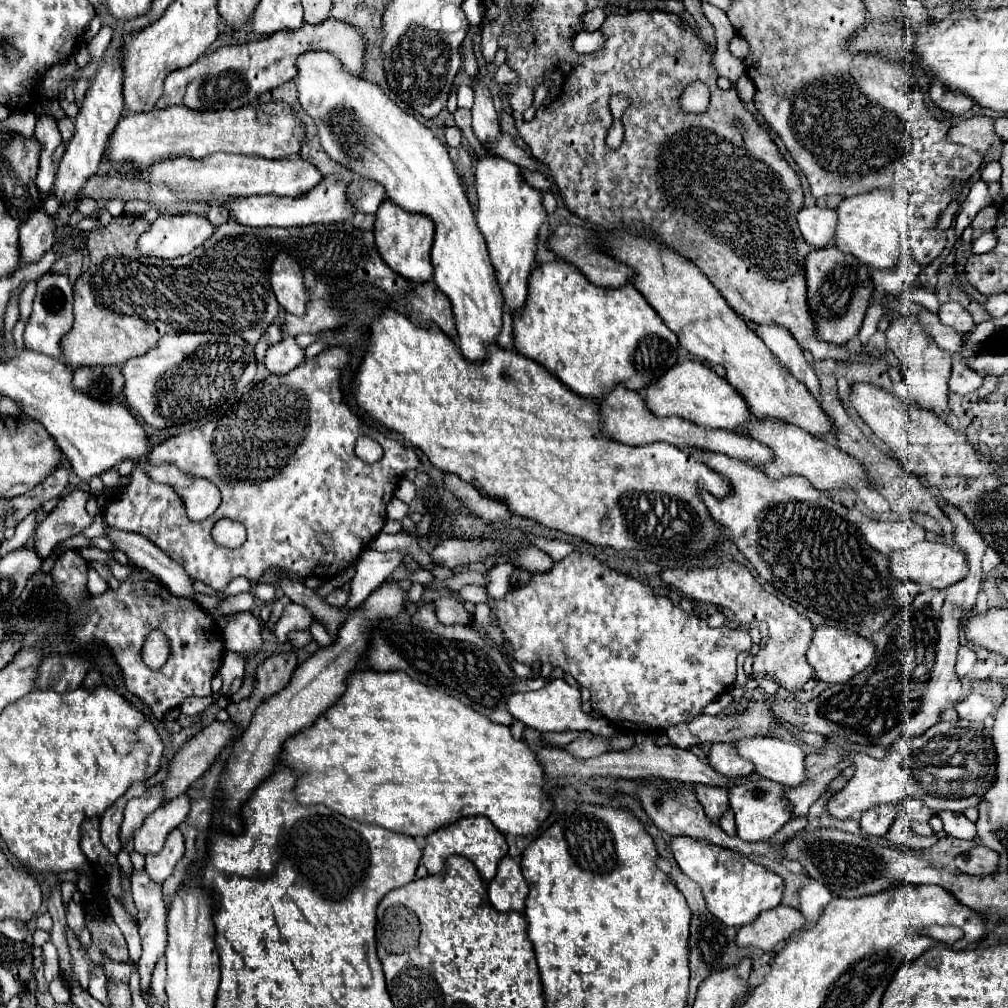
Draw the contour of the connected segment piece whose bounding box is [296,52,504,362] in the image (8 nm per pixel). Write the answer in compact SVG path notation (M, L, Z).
M306 52L296 60L298 76L296 86L300 94L300 104L308 112L308 116L314 120L320 136L320 144L324 152L354 172L358 178L366 178L372 182L378 182L386 188L386 196L390 202L400 206L406 212L424 214L432 218L436 232L434 232L434 244L432 244L432 266L434 266L434 282L440 286L440 290L450 298L454 306L456 316L456 328L460 336L460 350L466 358L476 362L478 358L486 358L486 344L494 342L502 328L502 306L504 298L494 278L494 268L488 258L484 236L480 234L474 214L470 208L470 202L464 194L464 188L458 180L458 174L454 170L454 164L448 156L446 146L434 136L430 128L426 128L422 122L418 122L414 116L400 110L386 94L384 90L360 76L354 76L346 72L340 62L332 54L324 52Z

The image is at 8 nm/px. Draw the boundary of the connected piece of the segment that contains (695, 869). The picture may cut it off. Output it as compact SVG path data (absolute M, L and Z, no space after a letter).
M672 838L672 854L684 876L700 886L710 914L724 926L740 928L752 924L760 912L776 908L782 900L782 878L764 866L750 862L744 854L694 838Z

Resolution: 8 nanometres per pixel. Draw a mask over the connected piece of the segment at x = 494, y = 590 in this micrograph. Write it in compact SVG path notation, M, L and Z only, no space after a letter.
M506 562L506 564L498 564L492 570L488 570L488 578L490 578L488 594L494 600L506 596L506 592L508 592L508 576L512 574L514 569L515 567L512 562Z

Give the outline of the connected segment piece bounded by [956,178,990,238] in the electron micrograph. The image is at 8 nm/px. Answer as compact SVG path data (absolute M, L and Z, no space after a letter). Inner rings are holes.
M978 178L978 180L972 184L972 188L970 188L970 192L968 192L968 198L964 200L962 210L960 210L958 218L956 218L956 236L958 236L958 238L961 238L964 228L972 222L972 218L976 216L976 212L978 212L980 208L988 206L988 204L990 204L988 184L986 184L982 178Z

